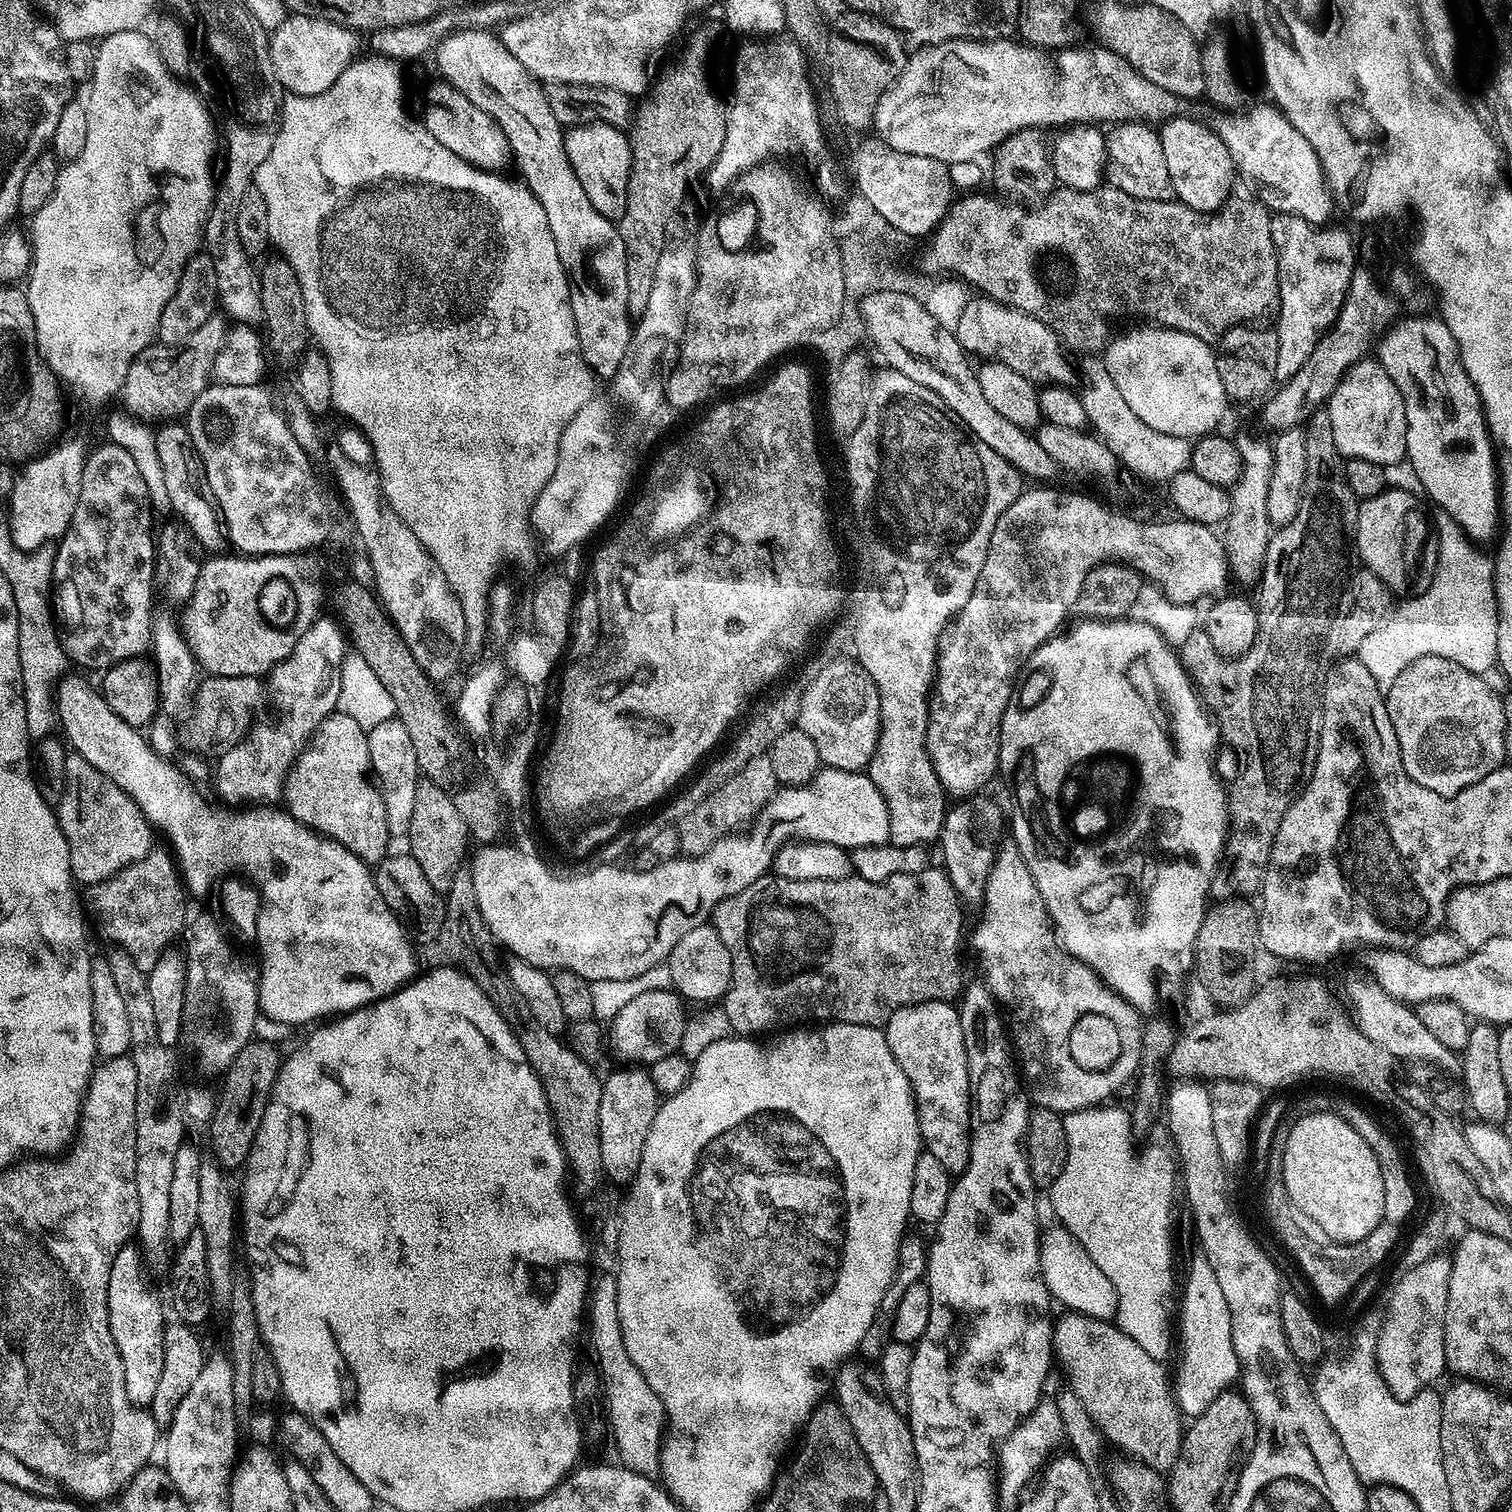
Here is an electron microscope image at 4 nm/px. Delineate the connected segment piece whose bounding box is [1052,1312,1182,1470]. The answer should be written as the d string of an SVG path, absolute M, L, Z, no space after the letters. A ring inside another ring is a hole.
M1072 1312L1072 1320L1064 1315L1057 1321L1062 1328L1053 1327L1054 1356L1064 1367L1068 1380L1081 1392L1080 1404L1088 1411L1087 1419L1099 1428L1105 1441L1117 1444L1121 1453L1135 1458L1139 1463L1157 1470L1171 1470L1178 1458L1182 1439L1182 1413L1177 1407L1173 1385L1168 1385L1168 1372L1151 1356L1145 1345L1134 1342L1111 1321Z

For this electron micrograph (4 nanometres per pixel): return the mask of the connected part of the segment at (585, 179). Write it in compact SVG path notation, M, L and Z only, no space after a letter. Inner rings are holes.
M577 123L569 127L563 133L564 149L578 182L582 182L582 190L586 190L586 198L594 202L594 196L598 192L614 192L616 196L622 196L624 212L632 165L632 141L627 131L615 128L612 124L595 123L580 125Z

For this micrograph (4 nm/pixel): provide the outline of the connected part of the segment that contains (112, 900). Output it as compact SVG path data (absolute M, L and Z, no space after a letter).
M160 846L153 847L141 860L91 885L87 889L88 896L86 892L86 908L91 915L92 912L96 915L97 930L108 939L109 945L126 950L144 973L154 970L158 958L169 951L171 944L168 943L181 935L186 924L186 915L180 909L184 904L186 888L177 861L165 852Z

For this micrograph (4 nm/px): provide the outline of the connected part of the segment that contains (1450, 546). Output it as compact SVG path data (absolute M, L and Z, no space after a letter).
M1447 526L1448 528L1440 528L1436 532L1436 548L1440 553L1436 556L1436 573L1432 576L1432 585L1425 590L1421 596L1416 596L1413 600L1408 600L1400 609L1397 607L1385 619L1384 623L1379 625L1373 632L1368 635L1362 642L1362 646L1358 646L1358 650L1354 653L1355 659L1362 662L1362 666L1366 666L1366 670L1370 670L1370 674L1374 674L1374 682L1381 690L1387 690L1390 686L1394 686L1394 678L1398 678L1398 674L1402 674L1402 670L1406 670L1408 664L1412 664L1418 658L1423 656L1437 656L1438 658L1450 658L1450 662L1458 662L1458 666L1466 666L1466 670L1488 674L1491 668L1497 667L1496 655L1498 654L1498 622L1500 615L1496 609L1496 581L1494 579L1494 564L1491 559L1488 560L1479 552L1473 541L1458 526Z

